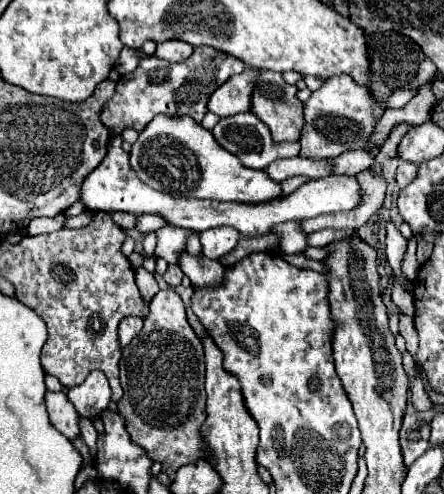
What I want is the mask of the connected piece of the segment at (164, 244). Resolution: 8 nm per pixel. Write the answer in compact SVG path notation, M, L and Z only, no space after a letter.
M167 225L157 231L157 257L163 257L169 265L179 265L181 253L185 253L185 243L191 235L199 235L193 229L181 229L175 225Z

